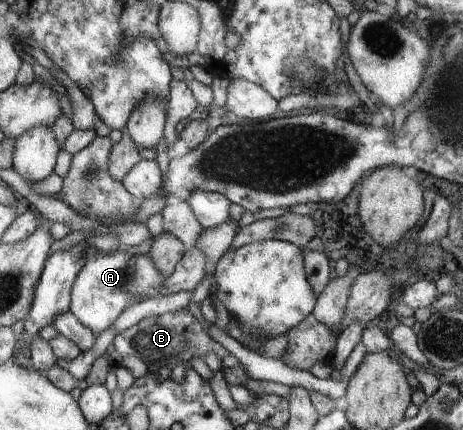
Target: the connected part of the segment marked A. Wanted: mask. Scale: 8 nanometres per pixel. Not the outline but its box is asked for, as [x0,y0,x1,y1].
[70,247,166,335]

